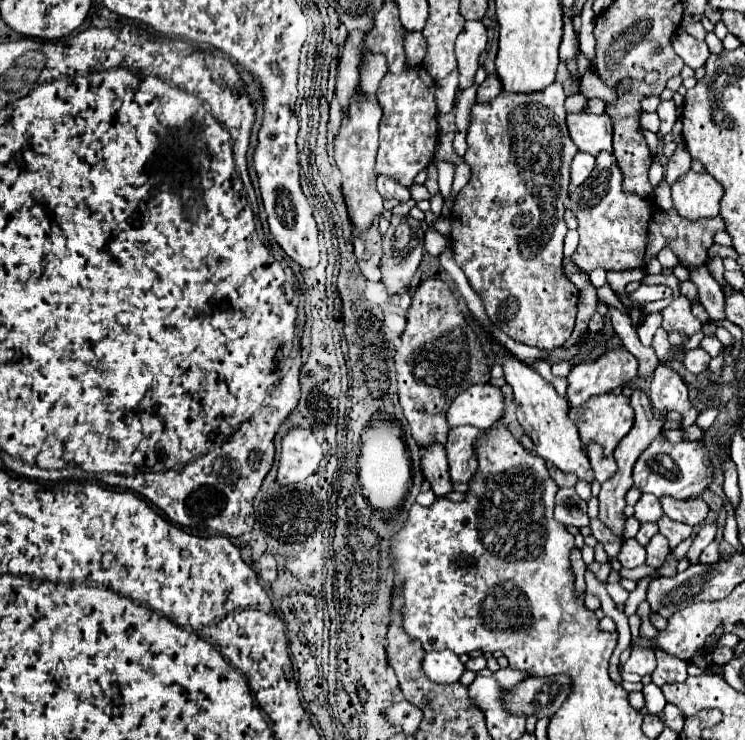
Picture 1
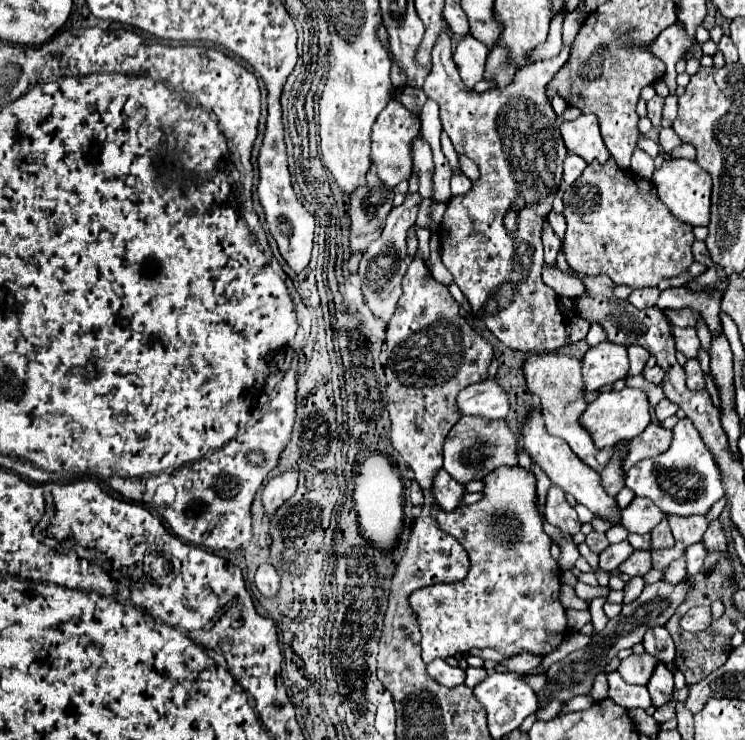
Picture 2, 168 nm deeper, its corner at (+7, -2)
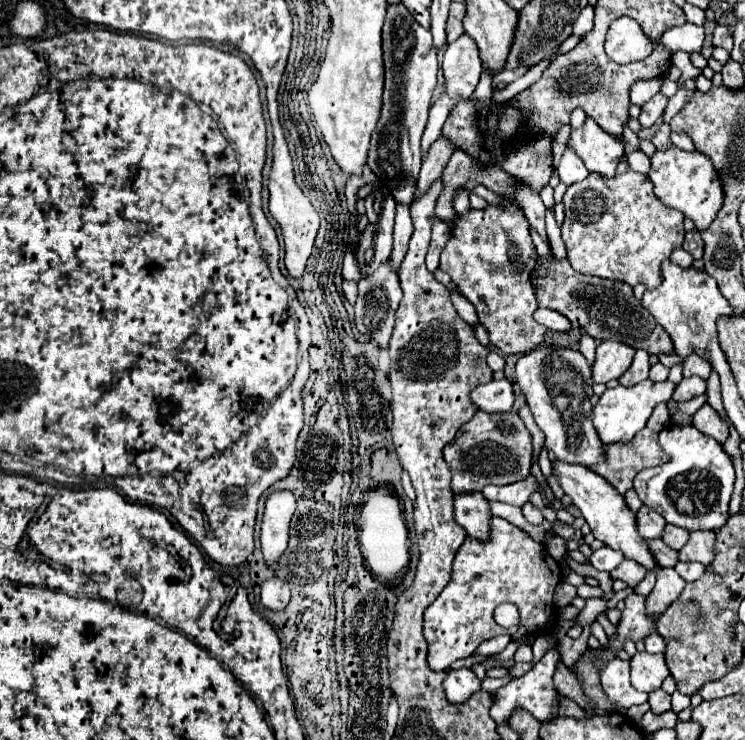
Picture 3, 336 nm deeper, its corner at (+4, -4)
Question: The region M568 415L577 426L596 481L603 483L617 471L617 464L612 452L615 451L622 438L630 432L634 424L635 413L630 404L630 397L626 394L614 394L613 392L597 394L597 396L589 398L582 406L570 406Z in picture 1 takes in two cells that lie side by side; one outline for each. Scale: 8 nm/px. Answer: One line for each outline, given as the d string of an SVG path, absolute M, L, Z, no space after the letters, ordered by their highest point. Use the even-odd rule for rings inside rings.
M613 392L592 396L582 406L570 406L568 415L577 426L582 444L586 446L589 441L600 444L606 455L615 451L617 444L630 432L635 420L630 397L626 394L614 394Z
M589 441L585 446L586 454L590 464L593 467L593 473L596 481L603 483L605 479L609 479L617 471L617 464L612 454L606 455L603 447L593 441Z

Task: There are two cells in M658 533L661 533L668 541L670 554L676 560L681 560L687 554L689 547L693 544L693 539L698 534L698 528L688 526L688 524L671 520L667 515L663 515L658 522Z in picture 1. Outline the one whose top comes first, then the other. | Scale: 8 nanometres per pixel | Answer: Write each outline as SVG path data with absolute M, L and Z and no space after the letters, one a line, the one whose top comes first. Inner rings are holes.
M663 515L656 524L658 525L658 533L661 533L668 541L670 550L673 550L683 540L689 539L695 529L688 524L673 521L667 515Z
M698 528L694 529L694 534L689 536L689 539L683 540L683 542L680 542L679 545L677 545L673 550L670 550L670 554L672 554L676 560L681 560L683 556L685 557L685 554L687 554L689 547L691 544L693 544L693 539L696 538L696 535L698 534Z

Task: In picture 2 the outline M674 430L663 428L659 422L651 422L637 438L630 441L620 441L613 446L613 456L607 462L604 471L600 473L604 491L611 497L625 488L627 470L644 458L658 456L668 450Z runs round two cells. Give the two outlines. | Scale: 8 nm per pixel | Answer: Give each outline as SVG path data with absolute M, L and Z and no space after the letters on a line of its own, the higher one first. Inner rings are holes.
M651 422L637 438L627 441L627 451L624 452L623 470L627 471L644 458L658 456L668 450L674 430L663 428L659 422Z
M620 441L612 449L613 456L607 462L600 476L604 491L611 495L611 497L616 497L618 492L625 488L625 474L627 474L627 471L623 470L623 457L624 452L627 451L627 441Z

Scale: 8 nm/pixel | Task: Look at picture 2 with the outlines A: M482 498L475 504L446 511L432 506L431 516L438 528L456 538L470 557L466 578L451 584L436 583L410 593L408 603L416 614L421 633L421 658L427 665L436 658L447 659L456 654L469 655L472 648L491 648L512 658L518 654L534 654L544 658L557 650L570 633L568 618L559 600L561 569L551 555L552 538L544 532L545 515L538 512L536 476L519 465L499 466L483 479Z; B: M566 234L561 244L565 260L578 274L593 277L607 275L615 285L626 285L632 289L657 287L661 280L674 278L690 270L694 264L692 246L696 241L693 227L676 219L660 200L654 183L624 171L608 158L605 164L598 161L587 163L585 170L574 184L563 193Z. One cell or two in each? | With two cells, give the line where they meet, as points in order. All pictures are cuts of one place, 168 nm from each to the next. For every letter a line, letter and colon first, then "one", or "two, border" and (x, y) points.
A: one
B: one

